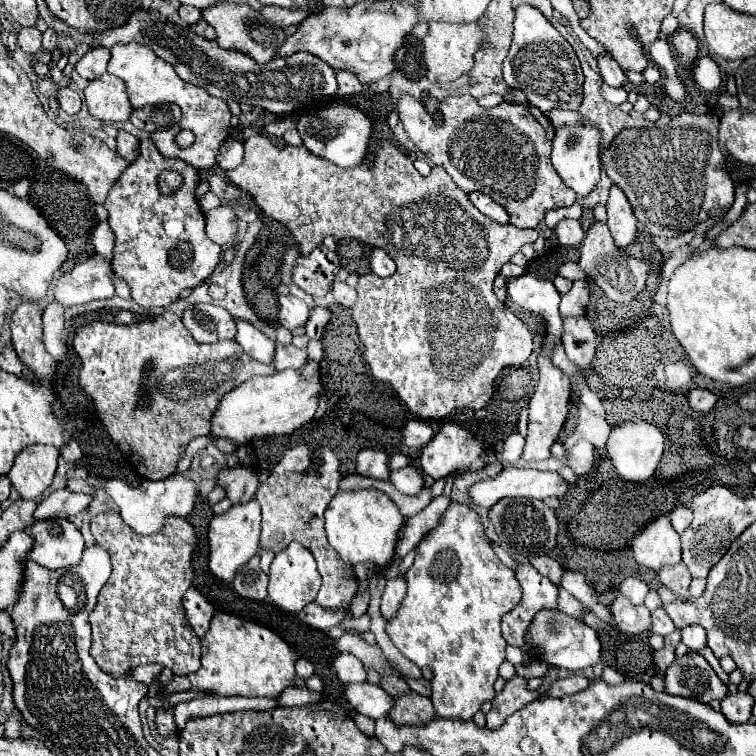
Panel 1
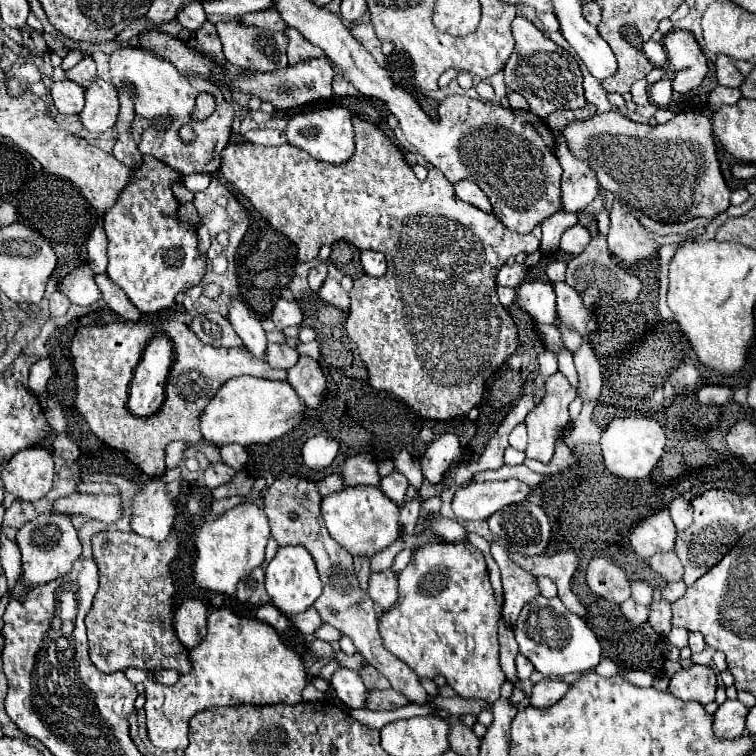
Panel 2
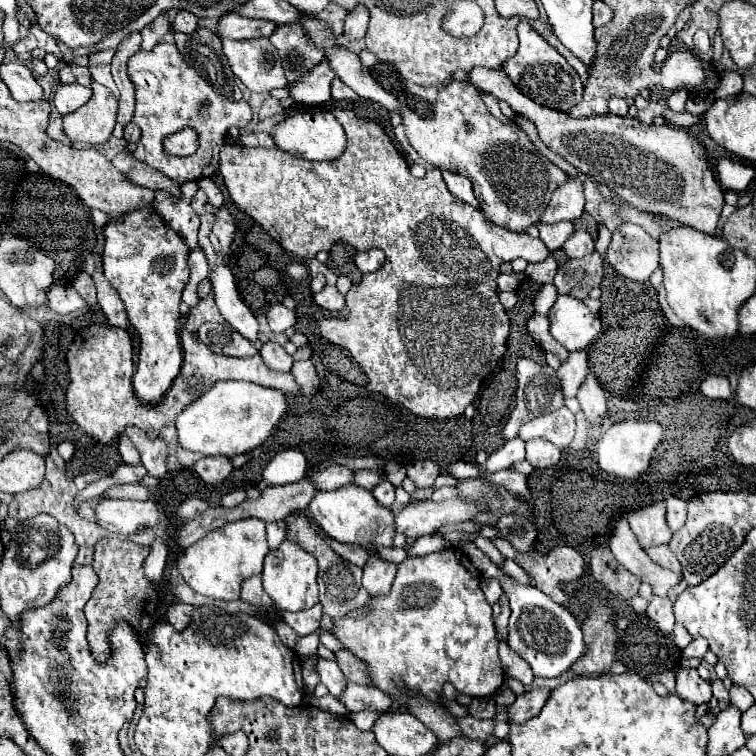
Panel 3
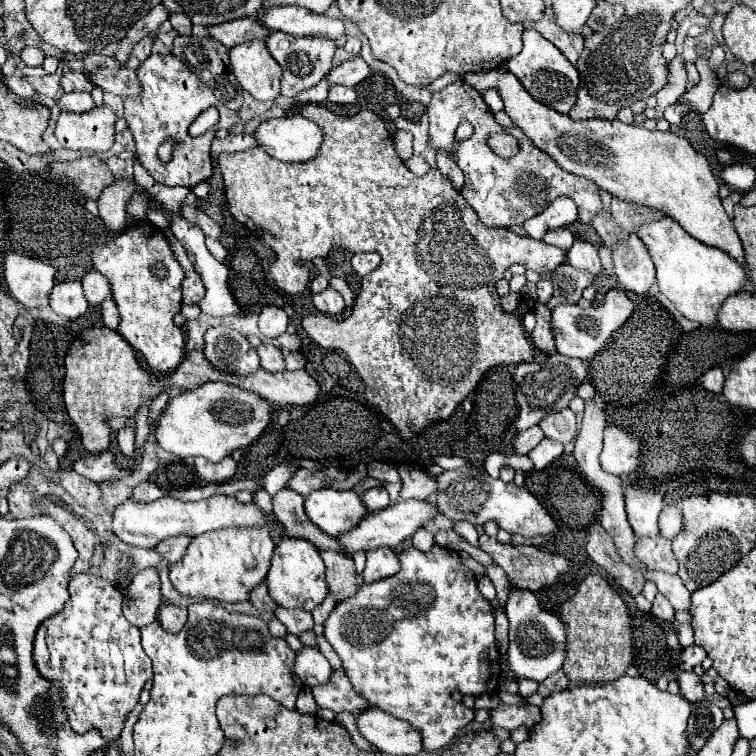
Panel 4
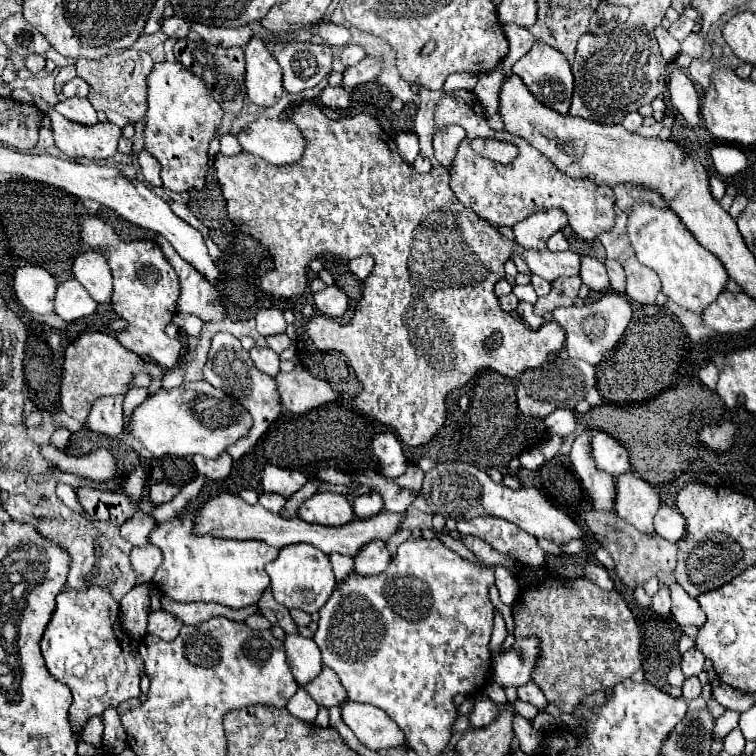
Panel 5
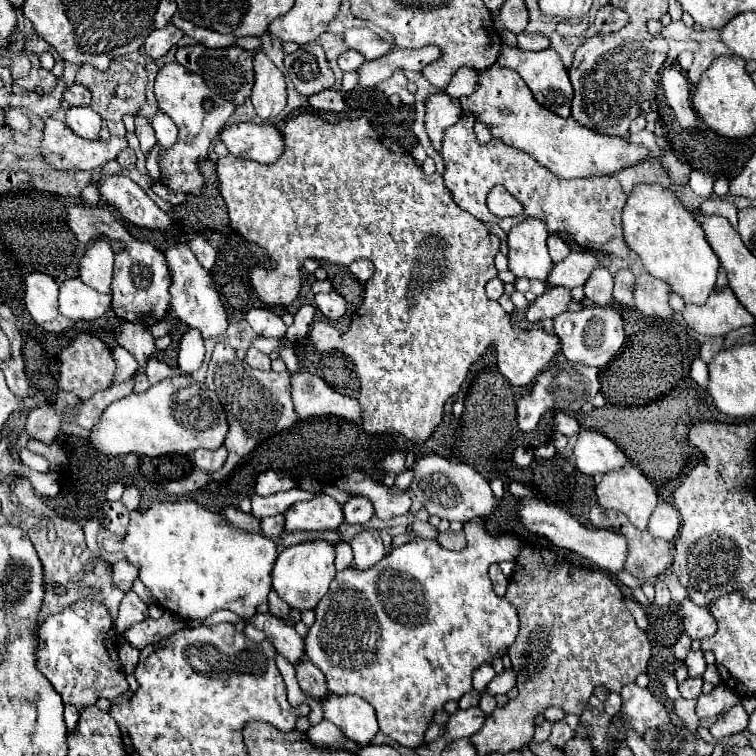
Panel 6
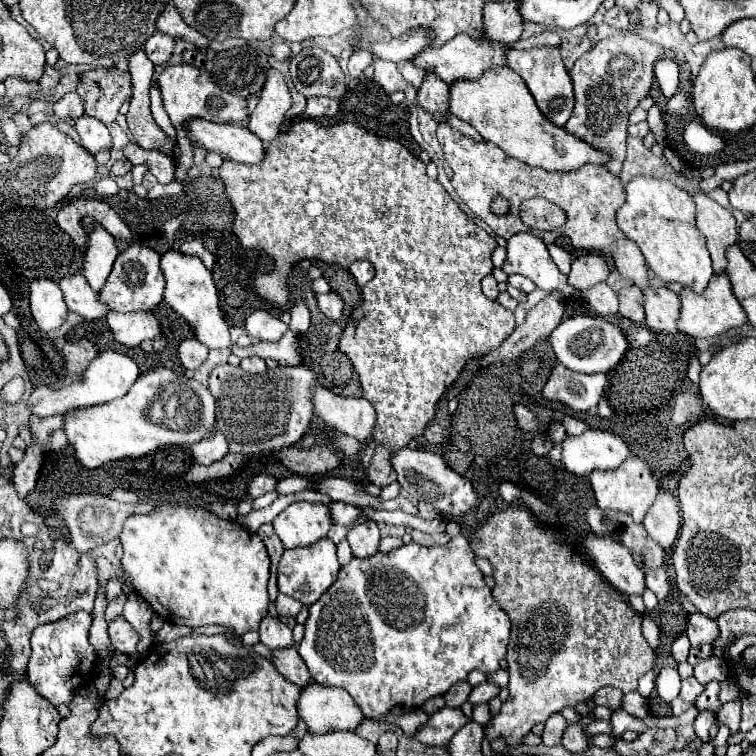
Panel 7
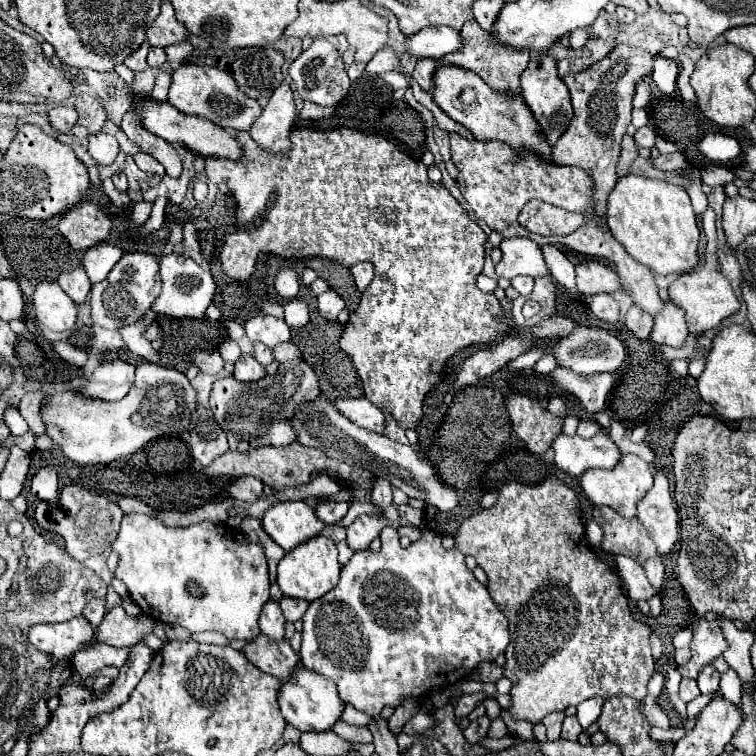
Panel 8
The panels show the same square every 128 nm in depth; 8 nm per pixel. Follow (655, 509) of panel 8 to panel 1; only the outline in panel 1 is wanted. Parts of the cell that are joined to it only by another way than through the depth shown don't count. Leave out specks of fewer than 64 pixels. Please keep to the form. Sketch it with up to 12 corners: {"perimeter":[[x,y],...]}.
{"perimeter":[[676,506],[670,512],[672,526],[682,534],[692,522],[692,510]]}

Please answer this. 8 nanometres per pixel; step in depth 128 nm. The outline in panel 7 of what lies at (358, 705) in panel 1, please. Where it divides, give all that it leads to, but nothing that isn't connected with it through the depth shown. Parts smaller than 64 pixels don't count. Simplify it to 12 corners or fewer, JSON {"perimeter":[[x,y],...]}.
{"perimeter":[[264,616],[260,642],[270,650],[292,646],[292,630]]}

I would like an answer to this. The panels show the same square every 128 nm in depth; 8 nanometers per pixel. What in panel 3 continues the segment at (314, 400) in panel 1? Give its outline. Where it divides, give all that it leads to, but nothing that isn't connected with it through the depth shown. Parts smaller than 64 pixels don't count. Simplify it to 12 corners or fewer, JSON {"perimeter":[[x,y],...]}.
{"perimeter":[[216,382],[176,418],[178,444],[204,456],[260,446],[286,396]]}

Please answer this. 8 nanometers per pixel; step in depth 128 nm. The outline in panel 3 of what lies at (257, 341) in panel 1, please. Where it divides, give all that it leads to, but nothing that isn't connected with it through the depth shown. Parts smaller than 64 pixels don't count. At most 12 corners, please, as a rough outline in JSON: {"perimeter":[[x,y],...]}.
{"perimeter":[[216,264],[210,282],[218,312],[254,342],[258,322],[240,300],[230,268]]}

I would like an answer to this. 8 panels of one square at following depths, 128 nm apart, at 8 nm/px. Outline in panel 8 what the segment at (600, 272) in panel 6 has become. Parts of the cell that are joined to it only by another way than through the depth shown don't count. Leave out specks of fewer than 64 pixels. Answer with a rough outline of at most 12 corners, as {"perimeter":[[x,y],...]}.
{"perimeter":[[610,294],[586,298],[596,318],[616,324],[618,304]]}

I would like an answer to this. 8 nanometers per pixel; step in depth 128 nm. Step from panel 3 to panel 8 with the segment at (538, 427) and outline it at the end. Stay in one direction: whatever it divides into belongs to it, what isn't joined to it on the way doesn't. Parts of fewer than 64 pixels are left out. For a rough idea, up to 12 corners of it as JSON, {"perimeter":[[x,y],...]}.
{"perimeter":[[580,420],[578,436],[594,438],[600,426],[592,420]]}

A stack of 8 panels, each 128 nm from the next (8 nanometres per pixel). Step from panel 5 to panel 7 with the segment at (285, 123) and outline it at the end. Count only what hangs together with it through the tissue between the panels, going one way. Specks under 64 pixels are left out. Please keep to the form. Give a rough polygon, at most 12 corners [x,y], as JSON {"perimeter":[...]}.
{"perimeter":[[184,122],[186,136],[224,160],[260,164],[262,140],[238,124]]}

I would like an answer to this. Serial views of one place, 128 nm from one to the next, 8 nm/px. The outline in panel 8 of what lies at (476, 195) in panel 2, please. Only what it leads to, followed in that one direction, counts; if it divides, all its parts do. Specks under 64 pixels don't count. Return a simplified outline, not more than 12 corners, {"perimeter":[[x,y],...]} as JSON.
{"perimeter":[[420,58],[412,78],[422,90],[432,90],[436,60]]}

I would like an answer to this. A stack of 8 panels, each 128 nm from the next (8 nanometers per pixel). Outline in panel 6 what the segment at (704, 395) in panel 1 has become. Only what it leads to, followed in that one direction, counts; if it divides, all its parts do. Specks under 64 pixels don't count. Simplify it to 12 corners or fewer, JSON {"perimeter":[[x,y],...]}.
{"perimeter":[[700,358],[692,362],[692,380],[698,386],[708,384],[708,368]]}

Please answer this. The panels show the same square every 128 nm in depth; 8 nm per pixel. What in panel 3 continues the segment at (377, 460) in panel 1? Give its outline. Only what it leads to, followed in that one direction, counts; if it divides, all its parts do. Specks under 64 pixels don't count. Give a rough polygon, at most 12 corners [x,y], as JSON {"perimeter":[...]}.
{"perimeter":[[342,464],[310,470],[306,478],[318,490],[336,490],[352,482]]}

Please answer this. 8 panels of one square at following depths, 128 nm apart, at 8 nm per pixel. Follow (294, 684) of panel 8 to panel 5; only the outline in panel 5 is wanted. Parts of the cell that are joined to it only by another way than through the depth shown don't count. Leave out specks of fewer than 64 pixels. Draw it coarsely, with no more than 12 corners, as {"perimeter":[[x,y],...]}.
{"perimeter":[[346,700],[344,724],[370,750],[402,746],[400,728],[376,706]]}

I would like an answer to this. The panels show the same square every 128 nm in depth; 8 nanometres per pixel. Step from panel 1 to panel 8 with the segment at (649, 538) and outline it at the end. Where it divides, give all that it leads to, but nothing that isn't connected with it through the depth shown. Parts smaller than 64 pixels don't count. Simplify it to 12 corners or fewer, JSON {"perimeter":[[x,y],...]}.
{"perimeter":[[624,454],[612,470],[586,470],[594,506],[634,518],[652,488],[652,466]]}

